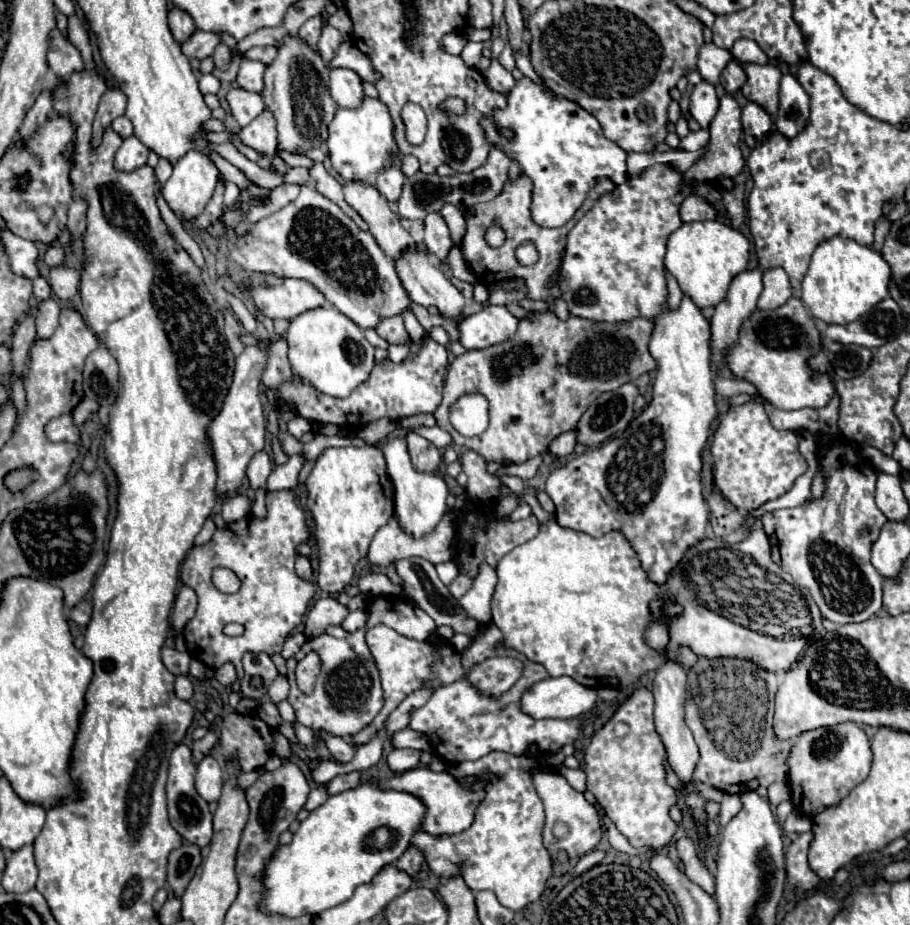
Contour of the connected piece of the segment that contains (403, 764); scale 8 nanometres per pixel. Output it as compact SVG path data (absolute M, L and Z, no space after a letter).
M394 748L388 758L386 758L388 766L392 772L402 774L406 770L412 770L418 766L420 762L420 752L418 750L410 750L410 748Z

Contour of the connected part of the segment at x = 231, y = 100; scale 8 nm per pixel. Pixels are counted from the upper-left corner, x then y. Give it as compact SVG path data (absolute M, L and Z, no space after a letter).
M232 88L228 92L228 104L232 108L232 116L240 126L248 126L256 116L264 112L262 96L256 92L248 92L242 88Z

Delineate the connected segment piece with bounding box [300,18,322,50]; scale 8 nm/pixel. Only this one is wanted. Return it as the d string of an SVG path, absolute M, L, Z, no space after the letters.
M310 18L302 28L302 36L306 36L306 40L310 40L310 44L314 44L314 50L316 50L316 42L318 42L318 32L322 30L322 20L320 18Z

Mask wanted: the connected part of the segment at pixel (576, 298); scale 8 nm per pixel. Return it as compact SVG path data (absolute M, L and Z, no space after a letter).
M654 164L644 170L638 178L628 178L626 184L616 186L614 196L606 196L606 200L598 200L598 204L586 212L576 226L566 236L566 254L562 258L562 298L568 304L572 316L598 320L598 322L626 322L632 318L654 318L658 312L666 308L668 288L664 278L664 254L668 236L682 226L678 216L678 204L690 194L698 192L704 196L718 212L728 212L732 226L740 228L744 222L744 185L736 185L732 192L722 192L716 184L692 184L684 186L682 174L672 170L666 164Z

